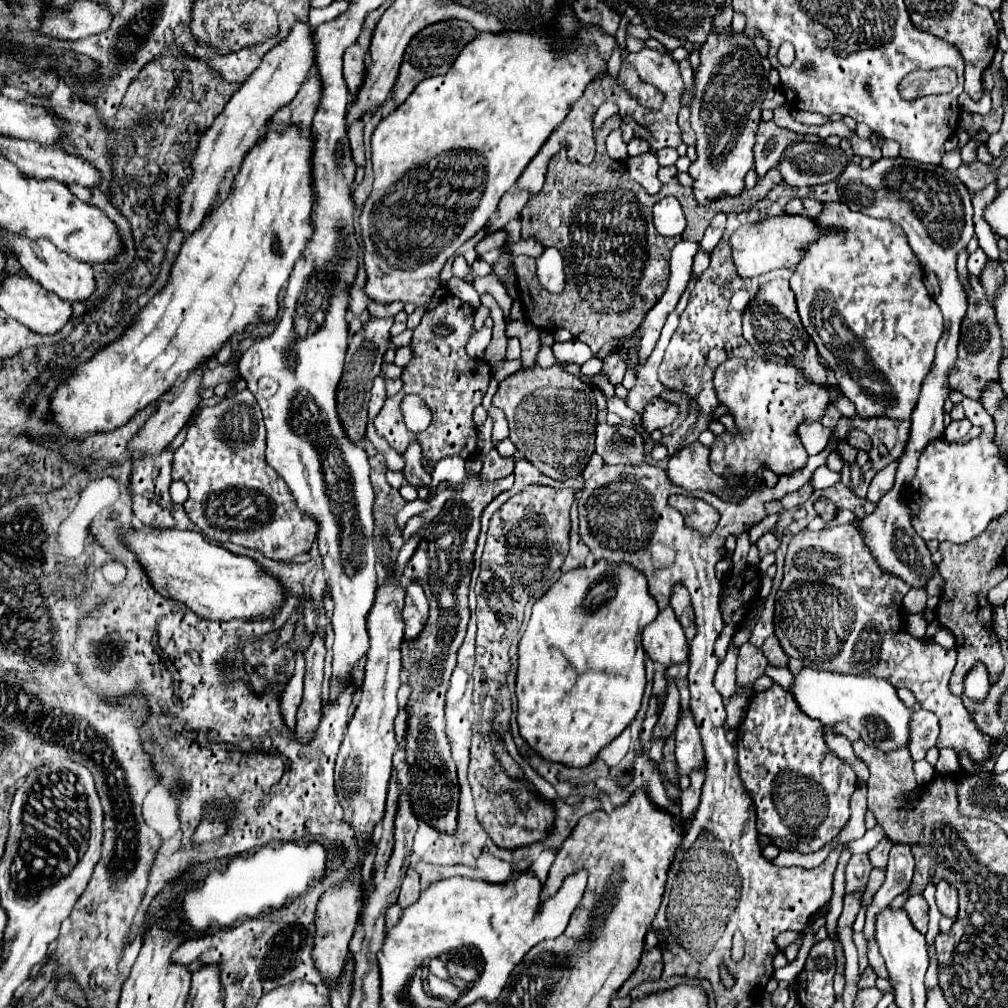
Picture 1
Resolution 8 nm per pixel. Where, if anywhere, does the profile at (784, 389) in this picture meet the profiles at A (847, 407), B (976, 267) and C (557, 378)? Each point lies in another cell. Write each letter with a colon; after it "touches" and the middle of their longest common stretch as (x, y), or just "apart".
A: touches (829, 395)
B: apart
C: apart

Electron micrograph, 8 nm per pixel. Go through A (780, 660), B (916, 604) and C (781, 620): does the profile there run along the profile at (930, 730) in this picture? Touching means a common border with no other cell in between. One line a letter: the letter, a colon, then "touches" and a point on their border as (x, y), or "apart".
A: apart
B: apart
C: touches (937, 721)

